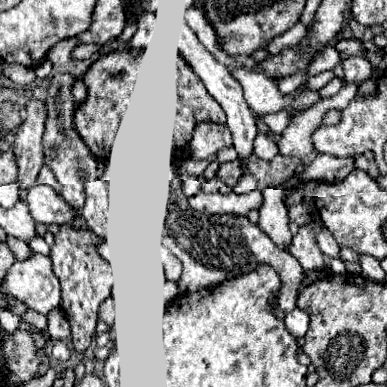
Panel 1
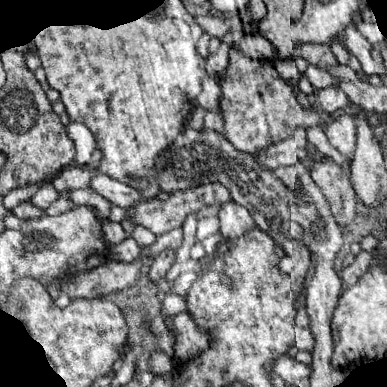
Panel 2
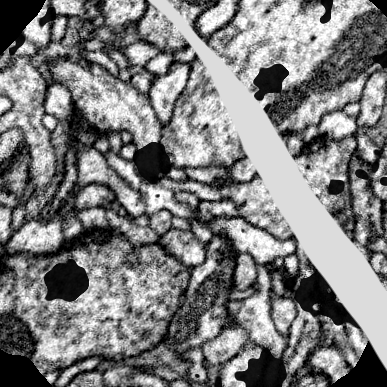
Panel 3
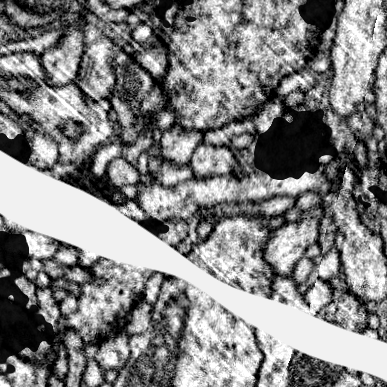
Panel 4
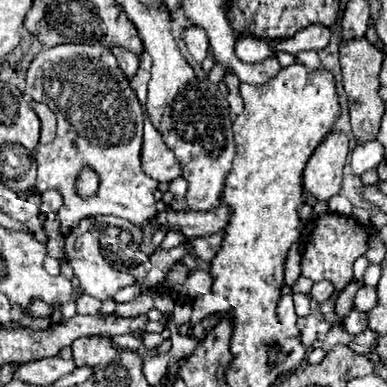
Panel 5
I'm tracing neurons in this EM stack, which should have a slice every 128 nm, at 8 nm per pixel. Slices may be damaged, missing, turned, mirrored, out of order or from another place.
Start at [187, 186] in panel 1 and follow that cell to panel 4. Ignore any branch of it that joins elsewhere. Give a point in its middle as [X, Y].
[176, 147]

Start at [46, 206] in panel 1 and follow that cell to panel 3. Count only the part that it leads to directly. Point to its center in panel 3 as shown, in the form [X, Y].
[246, 237]

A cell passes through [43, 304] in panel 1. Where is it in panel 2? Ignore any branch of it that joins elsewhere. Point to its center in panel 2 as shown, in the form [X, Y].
[329, 4]

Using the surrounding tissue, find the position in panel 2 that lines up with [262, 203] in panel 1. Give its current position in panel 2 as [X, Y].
[160, 219]

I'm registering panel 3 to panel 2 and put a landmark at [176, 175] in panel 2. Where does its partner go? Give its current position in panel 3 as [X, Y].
[199, 171]

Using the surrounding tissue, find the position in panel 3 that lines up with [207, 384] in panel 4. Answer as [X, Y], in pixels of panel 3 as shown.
[272, 43]

